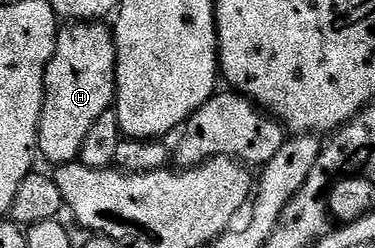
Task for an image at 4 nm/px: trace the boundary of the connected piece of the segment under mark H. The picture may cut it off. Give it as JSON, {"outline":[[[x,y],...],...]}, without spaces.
{"outline":[[[73,21],[58,30],[55,53],[45,74],[45,104],[37,134],[40,158],[45,158],[52,165],[78,162],[91,125],[95,125],[95,121],[99,121],[99,117],[103,117],[103,113],[114,106],[117,93],[117,46],[113,43],[112,30],[105,25],[101,21]]]}

